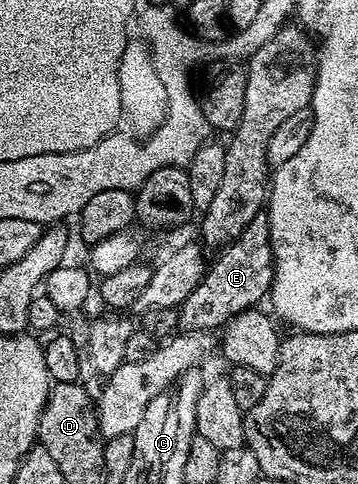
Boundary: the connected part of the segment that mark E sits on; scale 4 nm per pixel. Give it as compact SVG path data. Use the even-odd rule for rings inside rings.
M267 216L250 219L238 239L223 246L220 258L207 266L204 278L194 291L178 306L179 328L185 333L219 330L242 311L257 308L260 300L269 296L272 288L272 244Z

